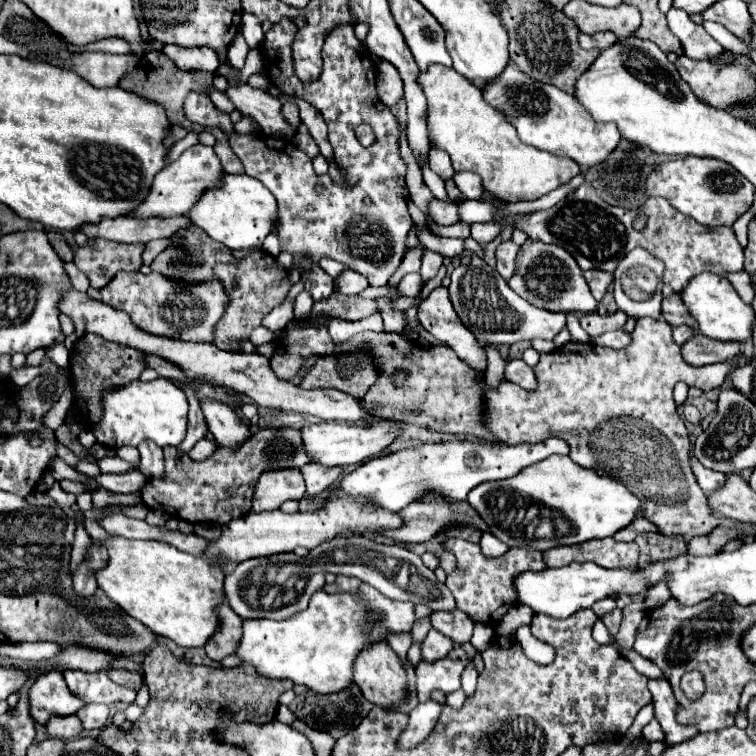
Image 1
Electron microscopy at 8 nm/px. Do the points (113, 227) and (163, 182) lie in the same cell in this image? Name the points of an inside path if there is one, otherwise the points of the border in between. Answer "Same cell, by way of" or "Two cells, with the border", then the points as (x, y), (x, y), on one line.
Two cells, with the border (127, 216), (131, 219), (146, 219), (153, 217), (169, 218), (172, 216), (187, 215)

